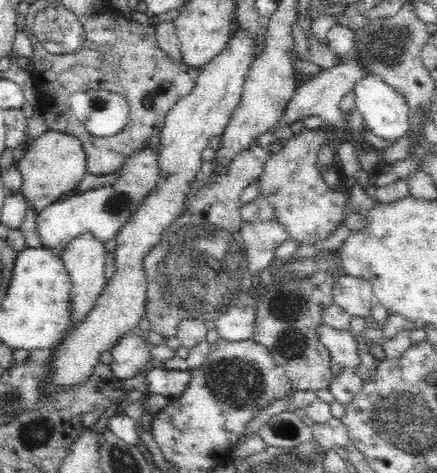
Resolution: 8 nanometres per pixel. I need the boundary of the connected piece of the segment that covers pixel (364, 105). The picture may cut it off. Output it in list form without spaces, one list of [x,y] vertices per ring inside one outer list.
[[[364,75],[352,86],[355,94],[357,111],[361,114],[363,125],[370,129],[376,137],[392,144],[402,136],[406,136],[409,126],[409,111],[403,102],[390,87],[382,83],[378,77]]]

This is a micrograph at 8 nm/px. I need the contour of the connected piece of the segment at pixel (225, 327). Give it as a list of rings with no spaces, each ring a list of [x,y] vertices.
[[[244,297],[214,320],[218,336],[232,342],[242,342],[252,338],[255,331],[255,307]]]

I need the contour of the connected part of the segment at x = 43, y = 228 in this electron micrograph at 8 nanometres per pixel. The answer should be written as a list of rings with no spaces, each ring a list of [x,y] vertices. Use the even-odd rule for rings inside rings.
[[[145,145],[126,156],[122,168],[114,172],[118,178],[112,184],[90,189],[63,201],[56,200],[37,213],[37,230],[42,245],[64,250],[70,242],[82,235],[90,235],[102,245],[110,238],[115,239],[123,226],[134,220],[134,215],[139,213],[144,201],[159,189],[159,152],[159,146]]]

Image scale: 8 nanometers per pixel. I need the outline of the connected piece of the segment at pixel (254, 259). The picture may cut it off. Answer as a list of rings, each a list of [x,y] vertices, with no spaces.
[[[272,220],[255,225],[243,222],[240,232],[250,277],[253,279],[258,274],[265,276],[269,264],[275,258],[276,249],[286,240],[286,233]]]

